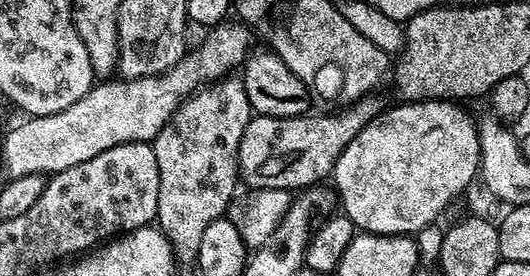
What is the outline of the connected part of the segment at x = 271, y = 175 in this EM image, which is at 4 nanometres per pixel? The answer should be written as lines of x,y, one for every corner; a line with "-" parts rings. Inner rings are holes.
365,95
341,108
333,117
262,117
253,116
238,147
239,176
253,190
286,189
299,191
319,185
331,178
338,155
346,151
346,143
381,113
382,104
376,95

